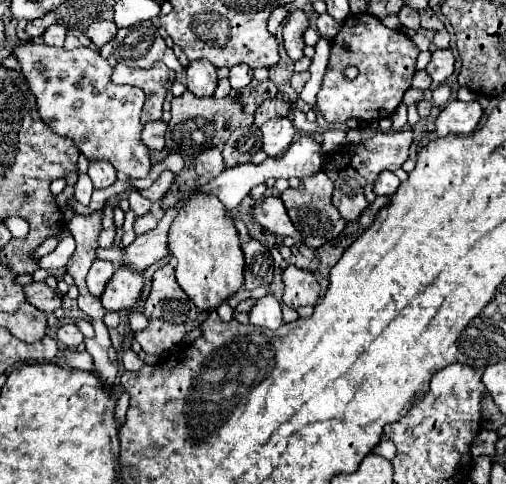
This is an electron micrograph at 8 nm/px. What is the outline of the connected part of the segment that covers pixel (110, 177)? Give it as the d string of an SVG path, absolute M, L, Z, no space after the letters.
M91 161L87 173L89 173L95 189L105 189L105 187L113 185L117 179L115 169L111 169L111 165L107 165L107 161Z

